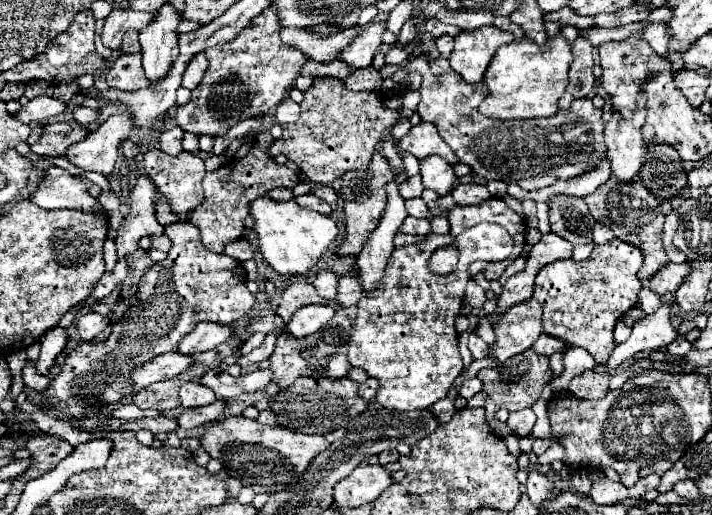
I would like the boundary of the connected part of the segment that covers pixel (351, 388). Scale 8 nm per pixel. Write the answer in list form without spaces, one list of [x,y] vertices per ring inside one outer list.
[[[300,377],[290,387],[270,397],[270,409],[276,413],[276,421],[286,429],[306,435],[326,435],[332,429],[344,427],[350,419],[358,417],[366,407],[368,403],[362,397],[358,397],[358,383],[348,377],[342,379]]]

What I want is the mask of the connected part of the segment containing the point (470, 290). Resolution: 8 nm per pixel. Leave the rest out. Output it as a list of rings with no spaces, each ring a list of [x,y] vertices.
[[[472,279],[468,281],[468,287],[466,287],[466,301],[474,307],[474,309],[482,309],[484,307],[484,301],[486,301],[486,293],[480,285],[476,285]]]

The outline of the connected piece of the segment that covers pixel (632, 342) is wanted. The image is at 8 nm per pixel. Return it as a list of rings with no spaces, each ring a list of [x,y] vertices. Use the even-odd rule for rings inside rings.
[[[664,293],[664,295],[660,295],[660,301],[662,301],[662,305],[656,313],[634,323],[632,335],[628,337],[628,341],[616,345],[616,349],[612,351],[612,355],[604,363],[604,367],[618,369],[622,363],[632,359],[636,353],[666,349],[666,345],[678,337],[676,329],[670,323],[670,311],[676,301],[676,295]]]

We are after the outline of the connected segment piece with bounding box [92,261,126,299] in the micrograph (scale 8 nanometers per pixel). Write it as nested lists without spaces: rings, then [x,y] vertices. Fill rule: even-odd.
[[[118,261],[118,263],[116,263],[116,269],[114,269],[112,273],[106,273],[106,275],[98,281],[98,285],[96,285],[92,297],[96,297],[96,299],[108,297],[118,285],[122,285],[124,279],[126,279],[126,263],[124,263],[124,261]]]

